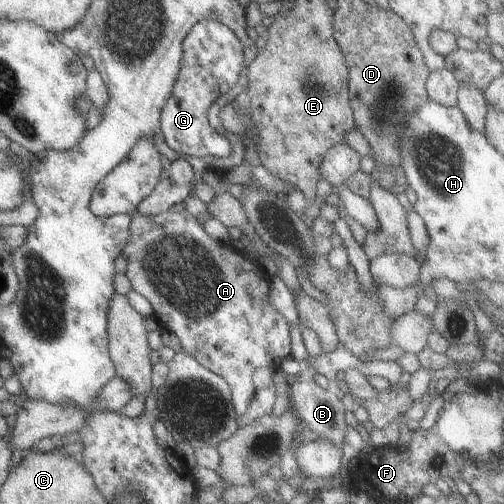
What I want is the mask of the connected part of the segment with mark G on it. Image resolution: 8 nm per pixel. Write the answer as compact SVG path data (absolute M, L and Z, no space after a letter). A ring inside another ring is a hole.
M199 20L182 39L182 56L175 84L161 107L158 123L165 141L181 156L202 157L205 154L227 156L233 144L221 136L207 120L209 107L227 89L230 89L241 72L242 48L235 35L225 26L212 20Z

